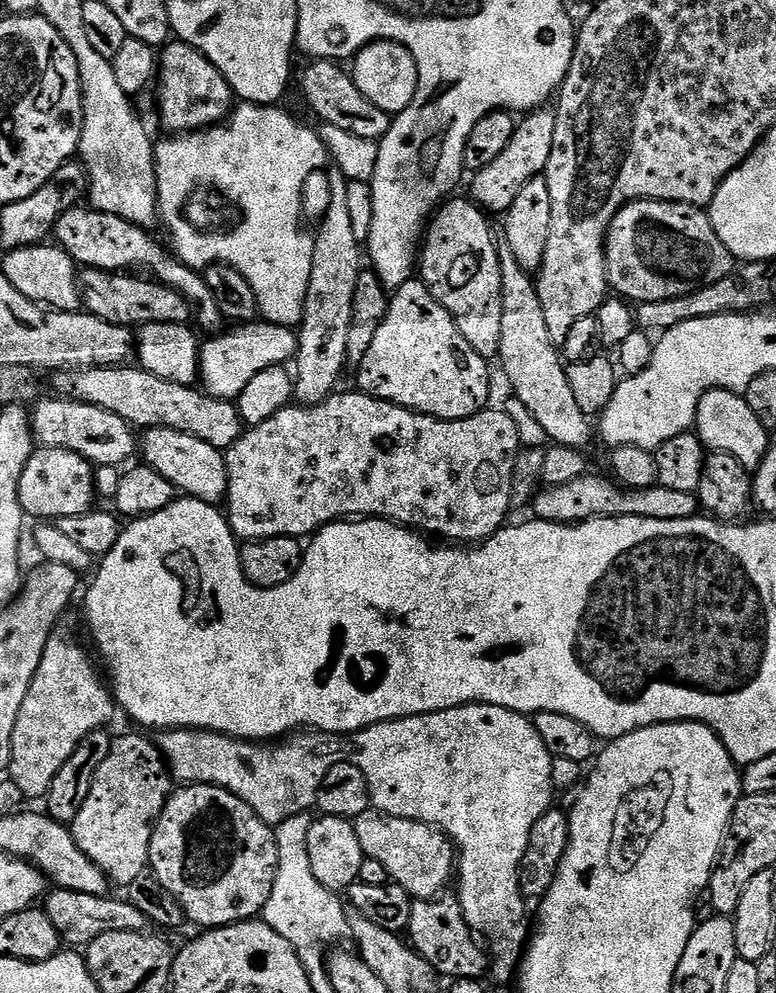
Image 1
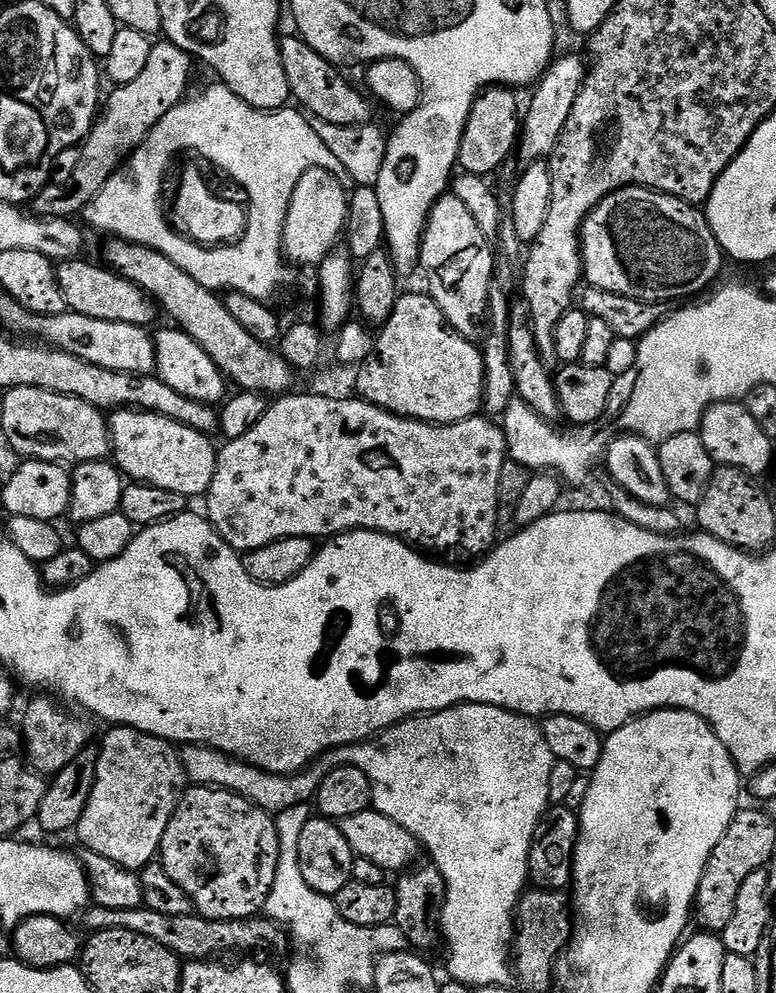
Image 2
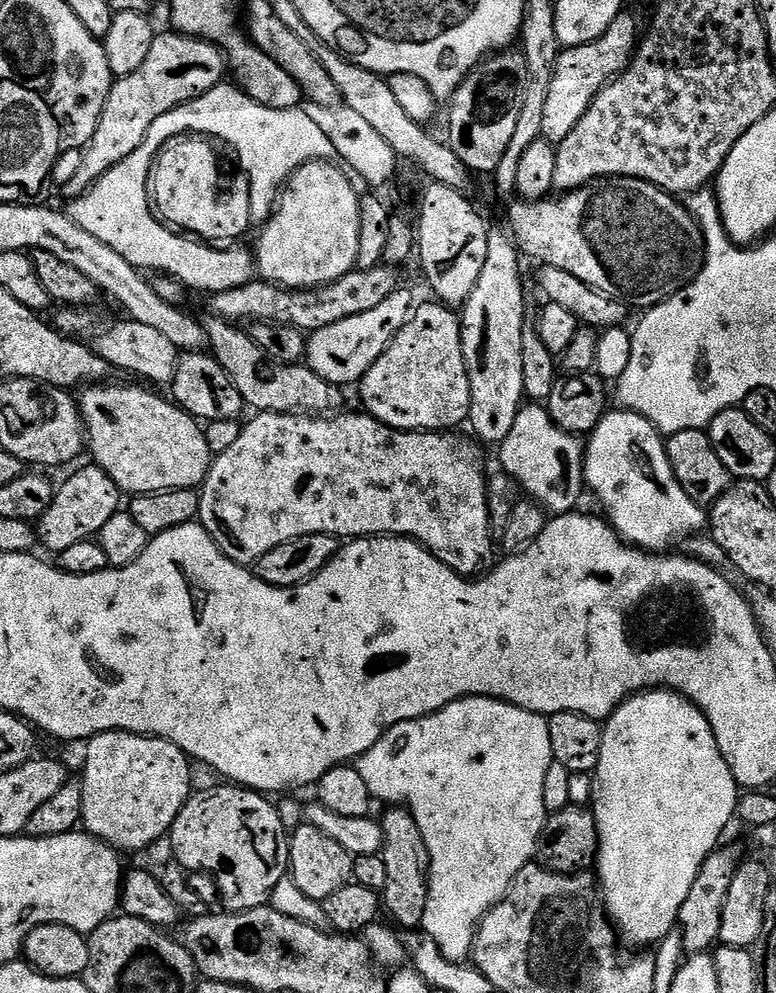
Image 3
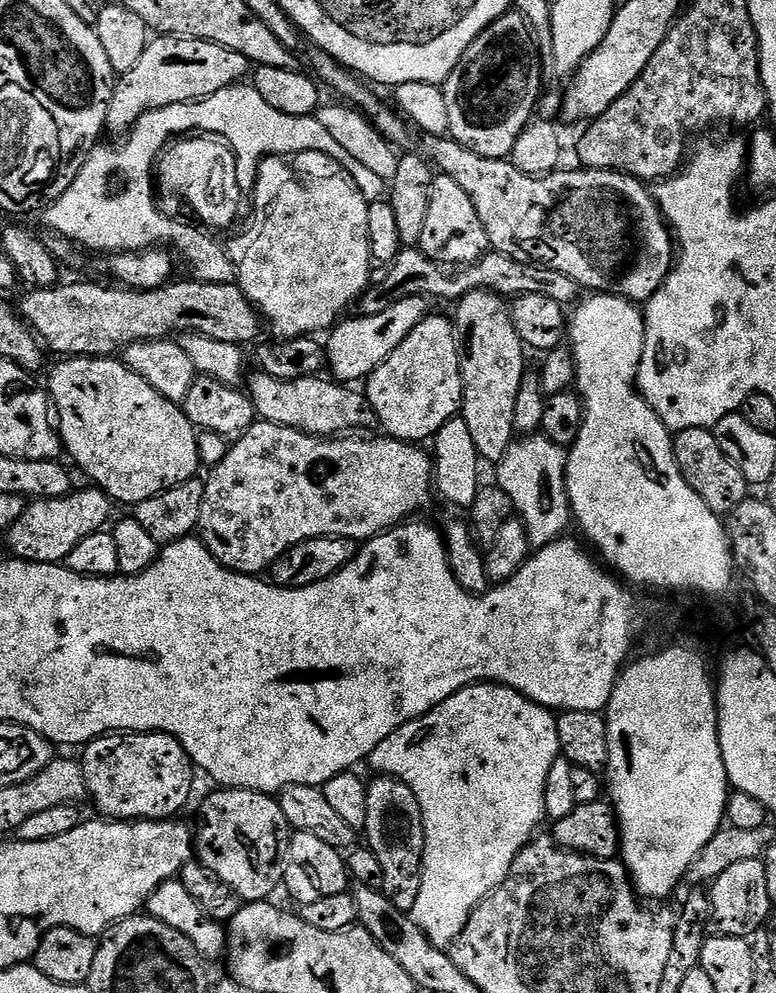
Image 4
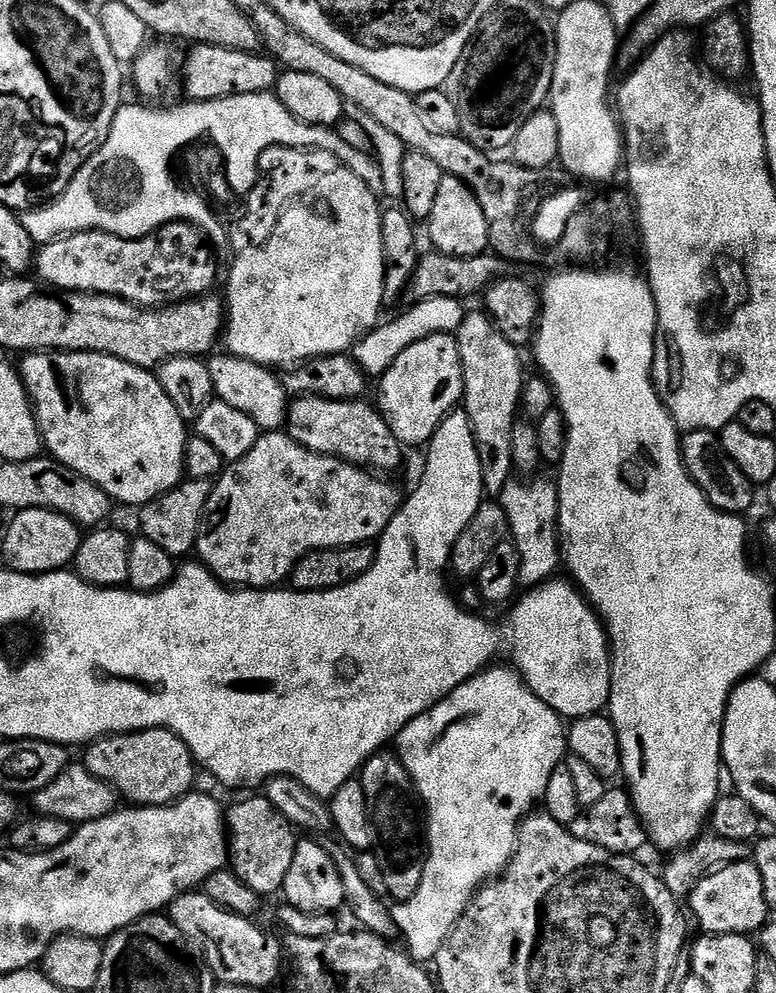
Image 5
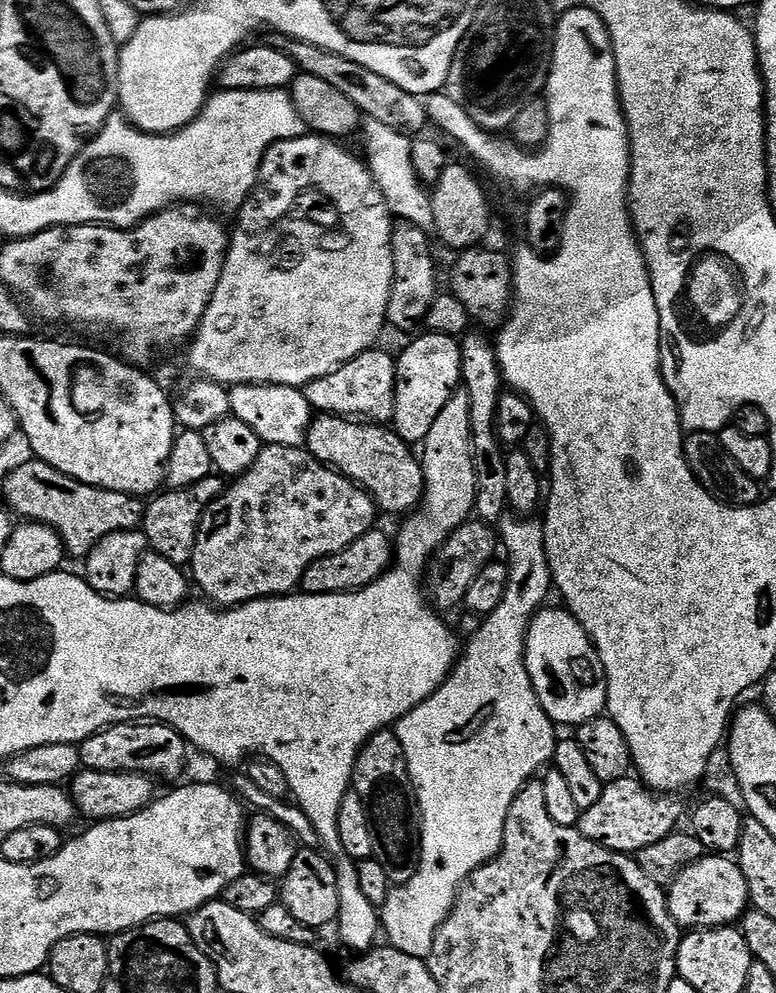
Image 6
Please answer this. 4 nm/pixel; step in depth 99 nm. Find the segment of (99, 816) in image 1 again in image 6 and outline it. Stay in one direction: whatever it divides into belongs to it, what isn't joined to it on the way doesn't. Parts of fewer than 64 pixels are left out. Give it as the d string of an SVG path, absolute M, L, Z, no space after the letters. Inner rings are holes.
M133 722L130 724L113 724L111 728L105 728L99 732L96 732L89 738L85 740L83 744L79 745L80 749L80 762L84 768L93 768L99 772L142 772L153 778L161 778L160 776L165 776L166 779L172 780L175 776L180 776L184 772L184 763L188 760L188 752L190 753L189 745L186 743L184 737L180 736L175 732L169 724L157 724L155 722Z

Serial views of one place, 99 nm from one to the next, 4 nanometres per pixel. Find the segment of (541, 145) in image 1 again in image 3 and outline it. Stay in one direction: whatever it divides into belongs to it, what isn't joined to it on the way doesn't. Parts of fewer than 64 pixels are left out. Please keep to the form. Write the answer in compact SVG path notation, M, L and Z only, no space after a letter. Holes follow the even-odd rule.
M628 10L621 12L618 18L614 18L614 22L610 22L606 34L599 36L594 42L586 42L582 46L564 48L561 51L554 66L554 82L550 82L550 91L546 93L546 107L542 113L543 139L553 142L565 140L574 130L574 126L578 126L582 114L586 114L586 110L590 110L590 106L598 93L628 67L629 62L632 61L632 54L642 36L641 25L640 28L636 25L636 20L630 12Z

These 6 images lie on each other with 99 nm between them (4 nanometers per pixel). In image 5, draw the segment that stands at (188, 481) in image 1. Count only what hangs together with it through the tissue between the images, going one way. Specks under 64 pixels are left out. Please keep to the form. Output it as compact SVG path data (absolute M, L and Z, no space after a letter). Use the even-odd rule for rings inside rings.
M29 352L19 361L20 380L32 400L47 455L90 478L117 505L139 506L176 488L185 479L184 459L190 435L178 406L162 390L155 371L97 352Z

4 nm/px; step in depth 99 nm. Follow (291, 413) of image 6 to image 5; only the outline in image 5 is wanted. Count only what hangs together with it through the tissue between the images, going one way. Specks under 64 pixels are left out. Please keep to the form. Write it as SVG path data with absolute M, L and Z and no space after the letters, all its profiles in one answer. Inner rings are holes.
M231 354L223 355L213 355L207 361L215 399L234 406L234 410L242 410L242 414L252 416L254 422L264 432L283 429L288 418L290 403L290 393L285 388L283 379L265 365L255 364Z

